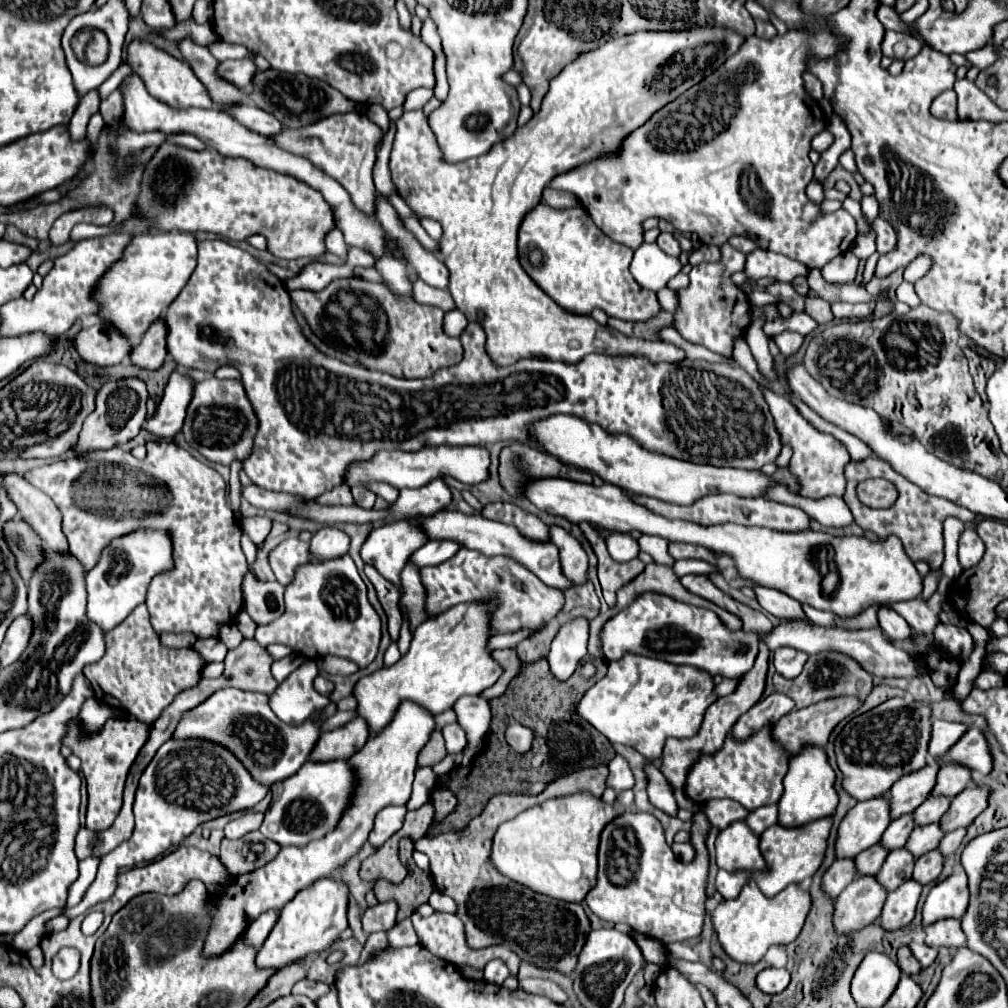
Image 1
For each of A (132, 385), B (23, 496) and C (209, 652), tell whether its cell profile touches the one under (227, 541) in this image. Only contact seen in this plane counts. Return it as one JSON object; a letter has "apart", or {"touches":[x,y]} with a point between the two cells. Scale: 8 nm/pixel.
{"A":{"touches":[100,449]},"B":{"touches":[54,504]},"C":{"touches":[207,638]}}

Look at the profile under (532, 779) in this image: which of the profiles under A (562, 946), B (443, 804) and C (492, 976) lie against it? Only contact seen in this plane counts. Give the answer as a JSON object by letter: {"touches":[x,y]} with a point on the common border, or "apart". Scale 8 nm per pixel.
{"A":{"touches":[514,794]},"B":{"touches":[456,802]},"C":"apart"}

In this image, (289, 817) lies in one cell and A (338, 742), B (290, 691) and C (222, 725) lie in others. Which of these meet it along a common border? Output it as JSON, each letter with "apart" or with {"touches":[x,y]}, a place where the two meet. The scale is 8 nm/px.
{"A":{"touches":[327,760]},"B":"apart","C":{"touches":[290,775]}}

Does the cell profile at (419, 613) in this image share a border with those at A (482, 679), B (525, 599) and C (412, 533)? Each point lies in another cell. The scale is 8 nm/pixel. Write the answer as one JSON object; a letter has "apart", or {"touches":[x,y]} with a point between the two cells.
{"A":{"touches":[421,623]},"B":{"touches":[426,593]},"C":{"touches":[401,572]}}

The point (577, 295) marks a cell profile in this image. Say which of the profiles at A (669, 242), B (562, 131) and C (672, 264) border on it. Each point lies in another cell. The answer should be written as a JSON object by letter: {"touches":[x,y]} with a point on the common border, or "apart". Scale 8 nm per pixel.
{"A":"apart","B":{"touches":[531,277]},"C":{"touches":[635,278]}}

